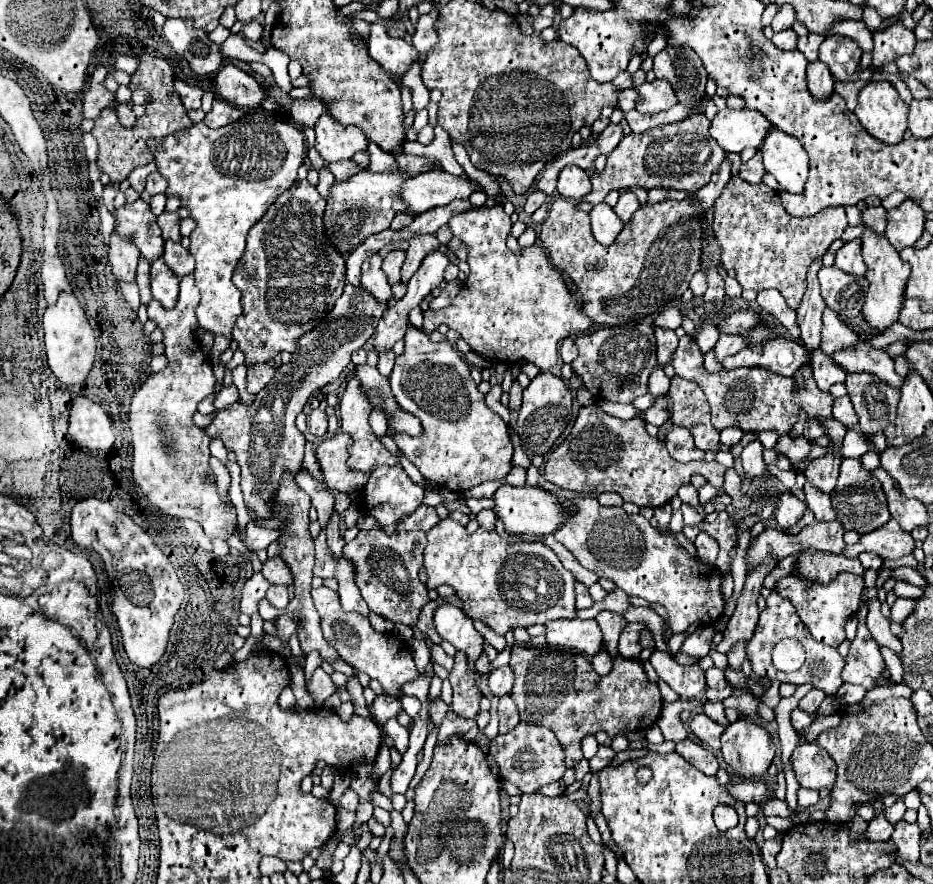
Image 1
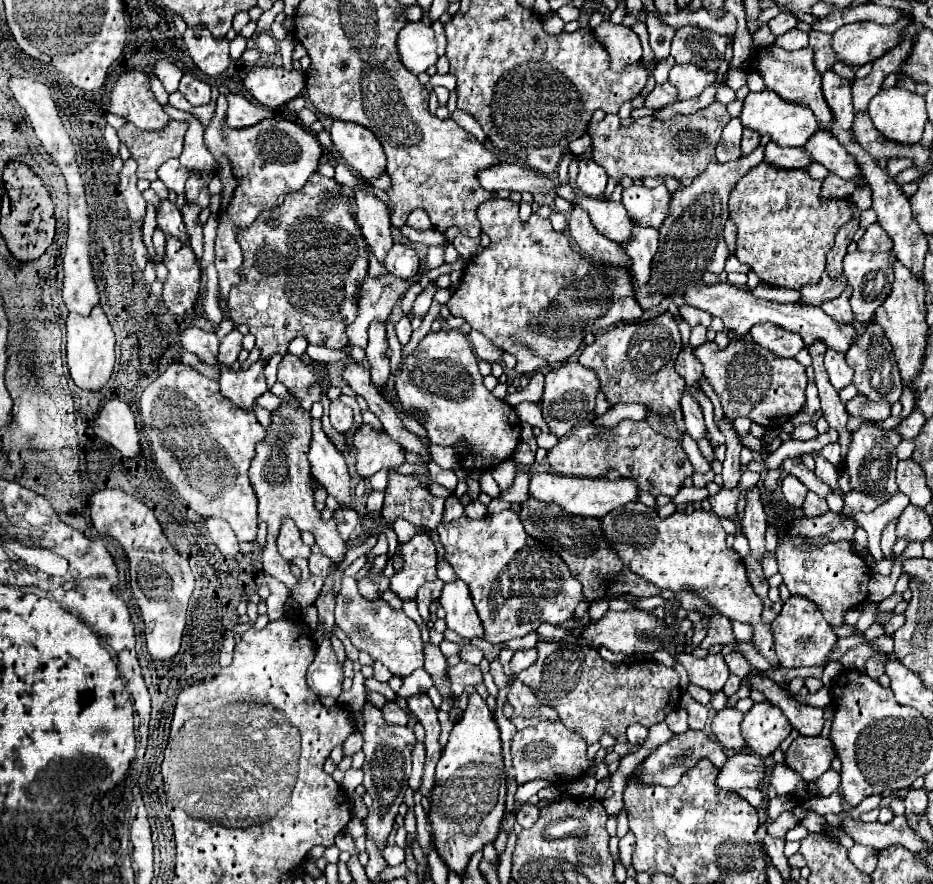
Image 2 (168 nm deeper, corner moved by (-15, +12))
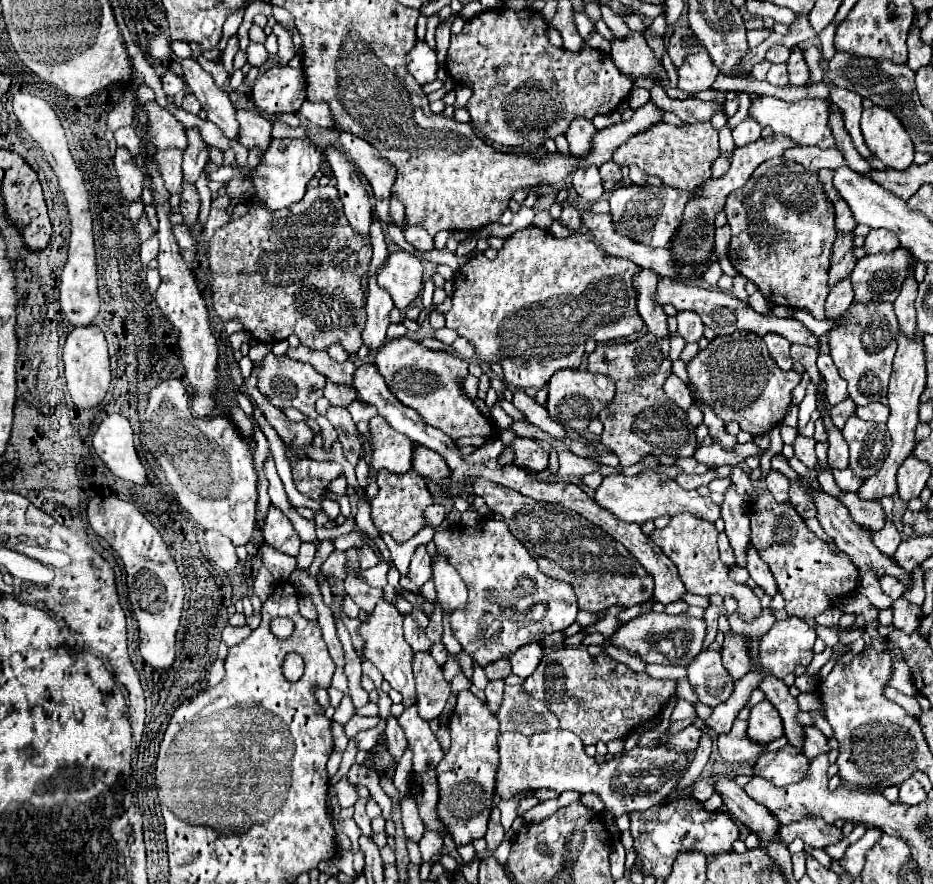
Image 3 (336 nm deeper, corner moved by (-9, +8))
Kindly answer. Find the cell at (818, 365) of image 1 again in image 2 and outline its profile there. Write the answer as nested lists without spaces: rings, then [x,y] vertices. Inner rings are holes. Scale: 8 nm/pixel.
[[[828,348],[826,354],[824,354],[824,366],[826,366],[826,372],[830,376],[830,382],[834,386],[834,390],[842,390],[844,386],[850,384],[852,380],[852,366],[848,366],[844,354]]]

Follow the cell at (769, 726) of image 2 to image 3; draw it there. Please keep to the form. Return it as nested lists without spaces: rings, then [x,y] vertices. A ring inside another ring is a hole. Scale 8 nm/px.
[[[762,700],[750,710],[748,736],[750,740],[760,744],[770,744],[772,740],[784,736],[782,718],[778,716],[778,710],[770,704],[770,700]]]

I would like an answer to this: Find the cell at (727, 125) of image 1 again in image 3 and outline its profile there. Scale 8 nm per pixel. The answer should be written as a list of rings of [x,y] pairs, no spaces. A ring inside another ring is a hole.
[[[760,96],[760,98],[752,100],[750,116],[760,126],[770,126],[774,132],[796,140],[800,146],[832,148],[836,144],[836,140],[832,136],[832,128],[830,128],[830,122],[828,122],[830,108],[832,108],[832,104],[828,104],[828,100],[820,100],[820,98],[804,98],[804,100],[798,100],[798,102],[784,102],[784,100],[778,100],[778,98]]]

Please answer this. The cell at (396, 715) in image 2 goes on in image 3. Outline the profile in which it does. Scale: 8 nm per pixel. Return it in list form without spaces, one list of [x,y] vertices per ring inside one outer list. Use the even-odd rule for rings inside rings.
[[[390,716],[386,720],[386,730],[384,732],[388,736],[388,746],[386,748],[390,748],[390,754],[394,756],[394,760],[400,760],[400,756],[406,750],[406,738],[404,738],[404,732],[402,732],[402,728],[400,728],[400,724],[394,716]]]

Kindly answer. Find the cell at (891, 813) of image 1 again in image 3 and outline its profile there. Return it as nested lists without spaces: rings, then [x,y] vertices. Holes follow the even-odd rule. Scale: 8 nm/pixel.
[[[804,816],[798,822],[780,826],[778,838],[784,844],[790,844],[794,838],[800,838],[810,848],[826,848],[842,840],[842,830],[834,828],[832,824],[826,824],[818,816]]]

